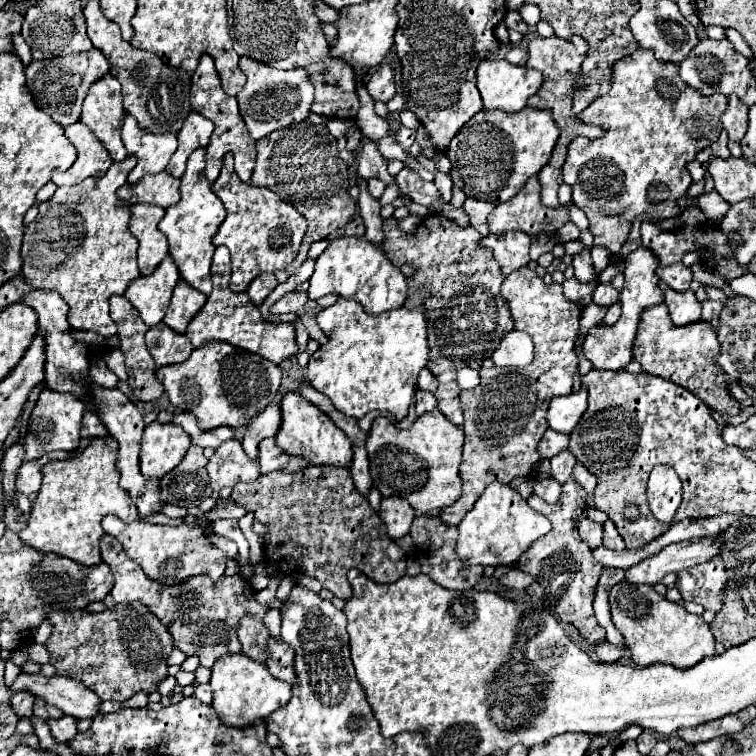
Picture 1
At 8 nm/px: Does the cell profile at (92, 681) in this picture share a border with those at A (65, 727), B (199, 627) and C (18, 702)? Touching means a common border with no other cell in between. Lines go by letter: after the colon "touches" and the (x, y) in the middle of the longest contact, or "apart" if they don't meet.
A: apart
B: touches (171, 636)
C: apart

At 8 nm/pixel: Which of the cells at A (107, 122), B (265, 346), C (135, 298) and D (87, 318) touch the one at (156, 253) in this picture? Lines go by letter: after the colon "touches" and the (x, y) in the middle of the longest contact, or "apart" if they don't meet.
A: apart
B: apart
C: touches (155, 267)
D: touches (136, 239)

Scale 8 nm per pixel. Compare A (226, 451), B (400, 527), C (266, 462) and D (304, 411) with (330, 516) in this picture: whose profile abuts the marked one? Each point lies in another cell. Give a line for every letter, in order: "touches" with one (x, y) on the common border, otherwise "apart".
A: touches (247, 482)
B: touches (385, 527)
C: touches (284, 471)
D: touches (328, 465)

